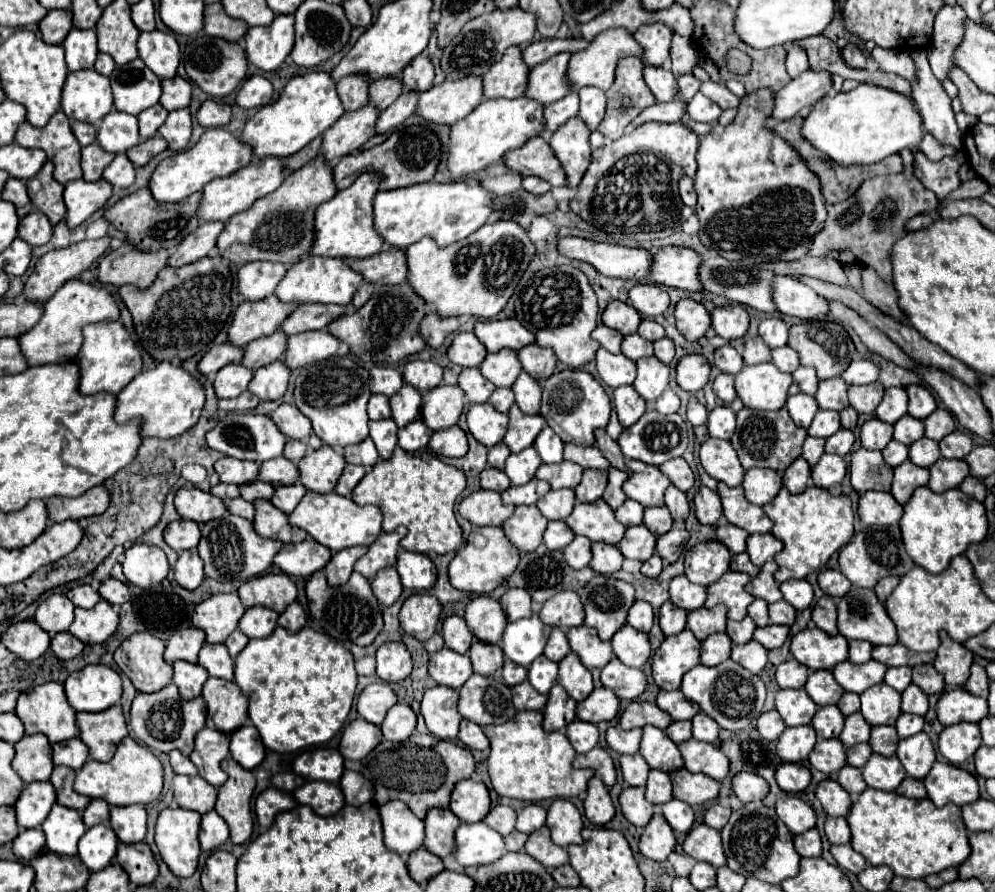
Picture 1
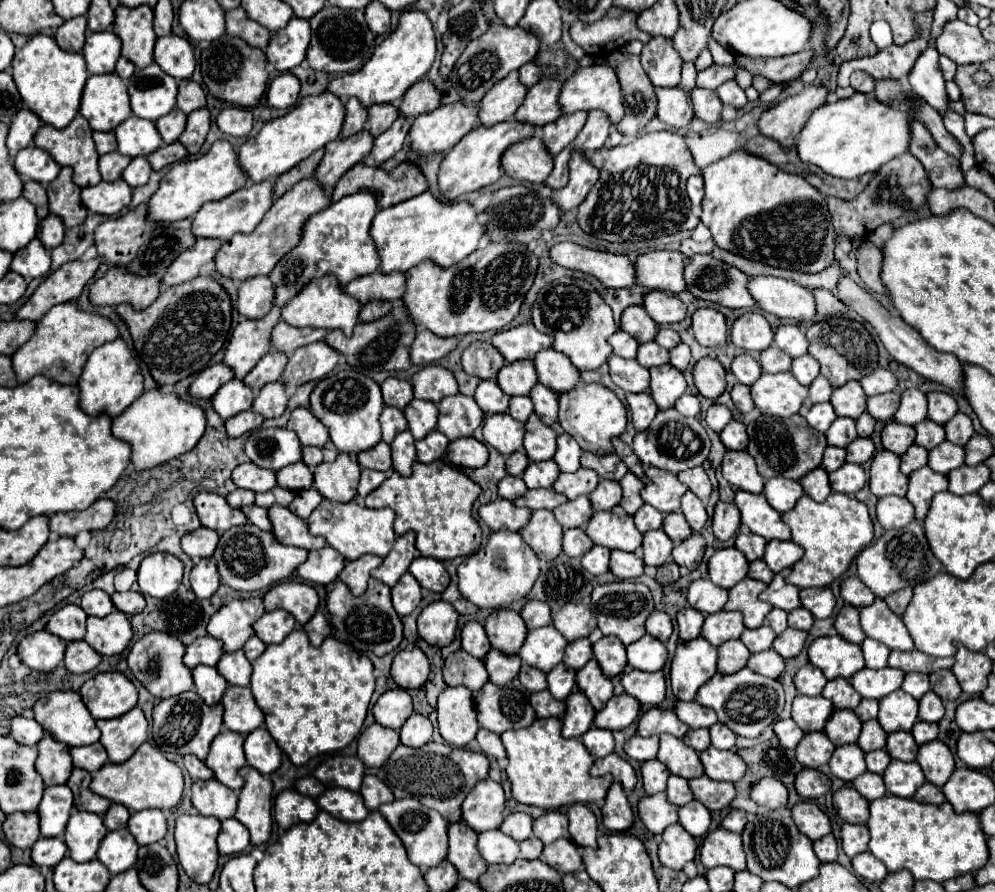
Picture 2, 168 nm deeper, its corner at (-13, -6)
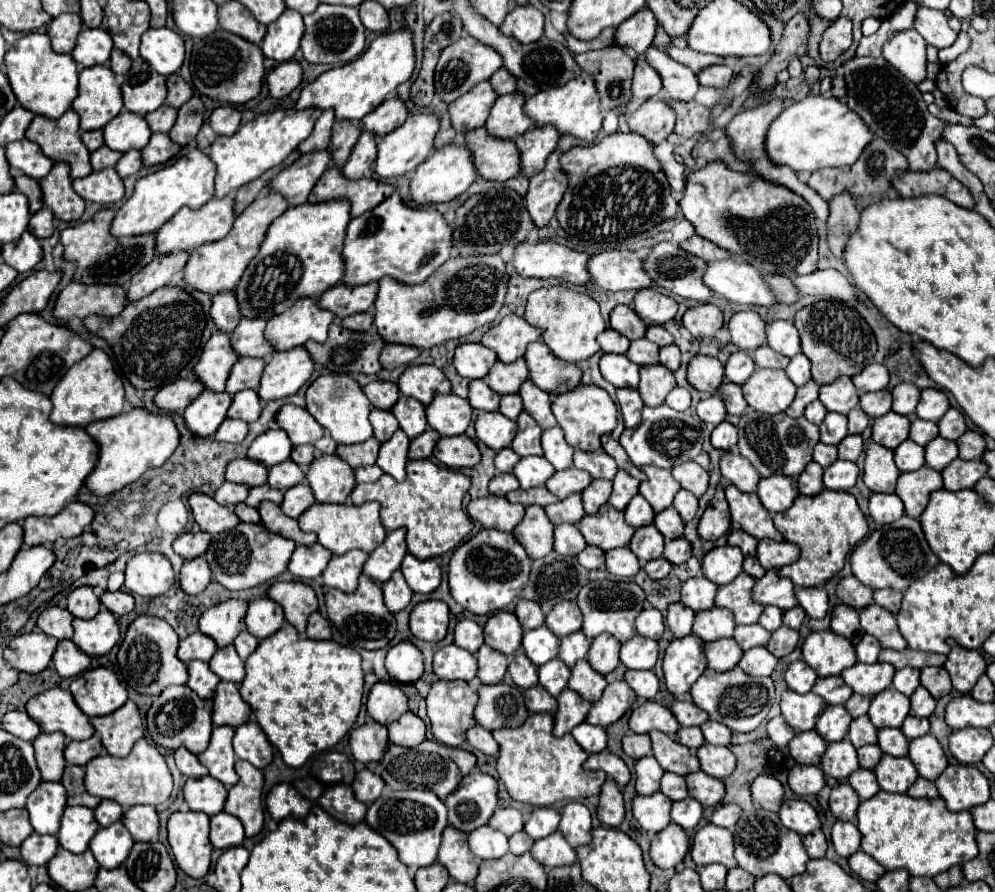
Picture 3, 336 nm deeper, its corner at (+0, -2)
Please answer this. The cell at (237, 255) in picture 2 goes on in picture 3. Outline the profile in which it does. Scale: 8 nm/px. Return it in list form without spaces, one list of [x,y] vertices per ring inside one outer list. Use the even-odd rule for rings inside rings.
[[[267,192],[265,198],[261,196],[253,204],[249,204],[249,208],[243,210],[237,216],[231,232],[223,240],[217,240],[217,242],[211,242],[211,244],[203,244],[203,246],[199,246],[199,248],[195,248],[191,252],[191,258],[189,258],[187,266],[185,266],[187,284],[191,284],[197,290],[209,292],[209,294],[217,294],[221,290],[233,290],[239,284],[239,280],[241,280],[245,268],[249,266],[249,262],[253,260],[253,256],[257,256],[257,252],[261,248],[261,242],[265,240],[267,228],[287,208],[289,208],[287,200],[281,194],[277,194],[277,192]]]

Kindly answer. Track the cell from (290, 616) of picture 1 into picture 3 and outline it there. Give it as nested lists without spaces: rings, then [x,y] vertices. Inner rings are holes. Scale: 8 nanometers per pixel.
[[[313,612],[313,614],[309,616],[309,622],[307,622],[307,636],[313,638],[313,640],[329,640],[329,638],[331,638],[329,622],[327,622],[319,612]]]

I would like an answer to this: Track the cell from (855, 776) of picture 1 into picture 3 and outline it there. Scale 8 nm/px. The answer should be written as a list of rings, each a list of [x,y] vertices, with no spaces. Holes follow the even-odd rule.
[[[855,770],[851,776],[849,776],[849,784],[853,786],[853,790],[859,794],[861,800],[867,800],[871,796],[875,796],[879,792],[879,784],[877,784],[877,778],[871,770]]]

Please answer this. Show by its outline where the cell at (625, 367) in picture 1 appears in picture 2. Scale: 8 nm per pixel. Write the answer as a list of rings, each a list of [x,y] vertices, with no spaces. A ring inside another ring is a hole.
[[[616,354],[608,360],[610,376],[616,386],[620,386],[624,392],[644,392],[650,384],[650,372],[640,366],[636,360],[626,360]]]

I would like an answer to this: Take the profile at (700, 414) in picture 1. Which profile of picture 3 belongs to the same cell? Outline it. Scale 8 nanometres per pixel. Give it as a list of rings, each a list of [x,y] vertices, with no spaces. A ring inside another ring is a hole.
[[[709,396],[707,400],[701,400],[697,404],[697,416],[701,422],[709,424],[709,426],[717,426],[719,422],[725,420],[725,404],[719,396]]]

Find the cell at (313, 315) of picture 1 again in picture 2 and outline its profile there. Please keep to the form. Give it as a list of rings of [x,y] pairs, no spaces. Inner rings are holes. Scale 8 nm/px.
[[[278,322],[270,334],[270,346],[272,350],[292,354],[296,348],[302,348],[316,340],[324,340],[324,336],[326,332],[318,328],[292,328],[284,322]]]

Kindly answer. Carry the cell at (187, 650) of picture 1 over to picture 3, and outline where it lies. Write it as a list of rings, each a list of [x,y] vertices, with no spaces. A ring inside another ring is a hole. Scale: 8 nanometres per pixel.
[[[195,632],[191,636],[187,636],[185,640],[179,642],[179,650],[177,650],[177,658],[181,662],[191,662],[191,660],[203,660],[203,662],[209,662],[211,656],[215,654],[217,650],[217,644],[215,640],[211,640],[209,636],[201,634],[201,632]]]

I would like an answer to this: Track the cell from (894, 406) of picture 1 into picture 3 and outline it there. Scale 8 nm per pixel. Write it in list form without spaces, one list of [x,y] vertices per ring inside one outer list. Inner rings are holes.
[[[905,382],[897,384],[891,394],[893,394],[893,412],[903,414],[903,416],[915,414],[915,406],[921,394],[921,390],[915,384],[905,384]]]

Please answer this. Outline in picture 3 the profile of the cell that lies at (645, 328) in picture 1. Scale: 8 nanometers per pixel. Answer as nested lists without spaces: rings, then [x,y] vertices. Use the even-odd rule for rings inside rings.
[[[653,324],[653,326],[649,326],[649,328],[647,328],[645,338],[647,338],[647,340],[651,340],[651,342],[655,342],[657,346],[673,344],[673,336],[671,336],[663,326],[657,326],[657,324]]]

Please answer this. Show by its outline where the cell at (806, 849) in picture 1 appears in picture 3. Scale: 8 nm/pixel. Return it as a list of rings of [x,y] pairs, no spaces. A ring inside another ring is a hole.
[[[815,830],[815,832],[807,834],[803,838],[803,844],[805,844],[805,850],[807,850],[809,858],[825,858],[827,840],[825,840],[825,834],[821,830]]]

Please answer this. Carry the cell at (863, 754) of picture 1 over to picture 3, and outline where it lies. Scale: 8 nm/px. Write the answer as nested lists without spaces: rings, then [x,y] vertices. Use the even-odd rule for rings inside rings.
[[[871,744],[871,746],[859,748],[857,754],[859,754],[859,766],[865,768],[865,770],[873,770],[883,752],[879,752],[879,746],[877,744]]]

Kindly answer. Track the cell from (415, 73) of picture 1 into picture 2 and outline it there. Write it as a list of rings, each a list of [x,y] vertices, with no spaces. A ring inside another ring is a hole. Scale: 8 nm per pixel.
[[[424,78],[420,80],[420,84],[414,84],[406,94],[404,100],[398,104],[398,112],[410,120],[414,120],[416,116],[424,114],[424,112],[432,112],[436,110],[440,104],[440,92],[434,88],[434,84]]]

